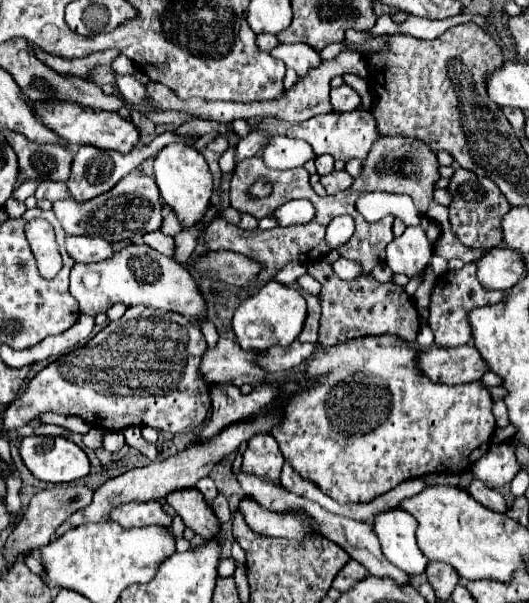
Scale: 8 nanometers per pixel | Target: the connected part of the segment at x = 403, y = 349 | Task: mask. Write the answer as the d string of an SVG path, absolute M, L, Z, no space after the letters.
M393 334L357 338L317 354L307 370L313 370L315 374L335 370L335 374L331 374L323 386L315 386L311 394L305 390L287 400L283 408L283 426L277 426L273 432L285 462L303 478L315 482L339 504L369 502L411 478L429 474L463 474L469 470L487 452L487 444L495 432L497 424L491 412L493 398L485 386L479 388L479 382L461 386L433 384L417 370L415 356L417 350Z

